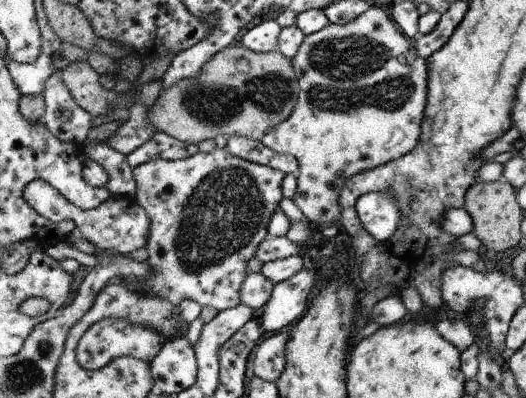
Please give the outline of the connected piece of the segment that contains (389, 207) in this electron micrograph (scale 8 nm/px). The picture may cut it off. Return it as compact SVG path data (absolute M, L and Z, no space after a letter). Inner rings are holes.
M371 192L361 196L356 212L364 228L376 240L389 239L399 227L400 211L390 192Z

